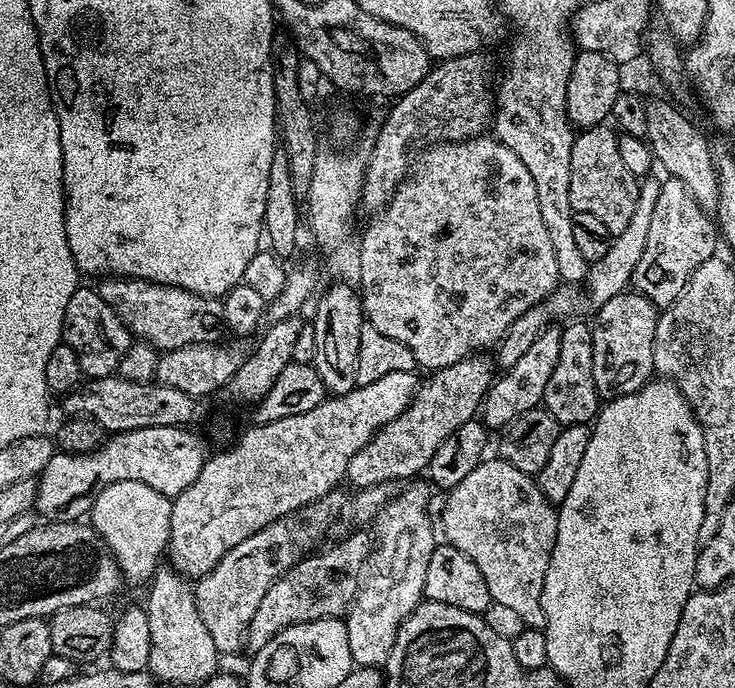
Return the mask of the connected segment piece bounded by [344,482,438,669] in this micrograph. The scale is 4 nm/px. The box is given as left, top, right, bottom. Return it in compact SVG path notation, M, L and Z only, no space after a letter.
M420 482L401 487L400 493L376 515L374 547L367 571L346 613L344 625L350 638L352 663L362 668L383 669L387 665L399 628L425 599L426 566L430 566L430 554L436 549L438 532L433 517L428 517L429 485L416 483Z

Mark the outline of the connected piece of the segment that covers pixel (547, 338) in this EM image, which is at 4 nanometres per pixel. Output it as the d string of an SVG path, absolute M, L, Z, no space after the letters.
M547 328L542 334L538 334L538 338L534 338L534 343L526 349L526 354L522 354L522 358L518 358L518 362L514 362L514 366L503 373L504 377L501 380L499 377L493 383L484 395L482 405L482 419L488 429L503 430L526 410L541 407L546 382L550 382L550 374L554 374L561 346L560 328Z

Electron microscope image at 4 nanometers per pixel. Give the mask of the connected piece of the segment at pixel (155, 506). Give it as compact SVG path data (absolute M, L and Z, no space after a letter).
M114 482L103 488L92 503L90 523L111 550L120 575L127 583L129 580L144 586L151 581L161 563L160 555L163 557L168 547L171 513L172 500L158 494L154 486L146 486L146 482Z

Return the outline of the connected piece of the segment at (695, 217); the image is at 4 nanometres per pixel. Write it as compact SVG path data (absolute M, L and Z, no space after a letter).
M665 179L658 190L658 202L654 202L654 214L650 214L650 231L646 234L646 246L642 250L642 258L638 258L638 266L634 266L631 287L642 293L657 306L673 304L682 294L684 287L690 282L694 270L702 266L712 256L717 255L718 228L713 217L698 204L694 194L686 188L686 182Z

